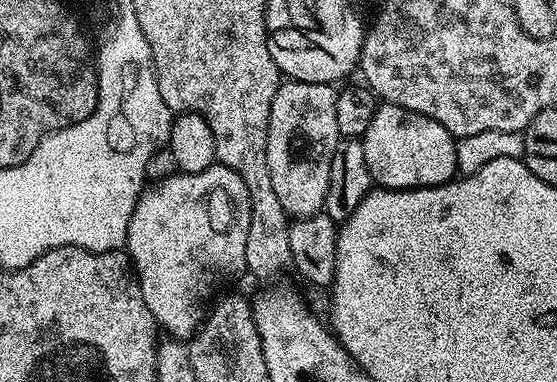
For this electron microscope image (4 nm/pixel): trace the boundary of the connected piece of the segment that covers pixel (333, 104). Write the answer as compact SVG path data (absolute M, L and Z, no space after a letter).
M285 79L275 91L275 99L271 99L267 127L267 168L271 171L275 195L279 195L279 203L290 218L314 217L322 212L327 183L331 183L331 159L335 155L335 147L343 140L337 116L337 95L338 90L333 85Z

